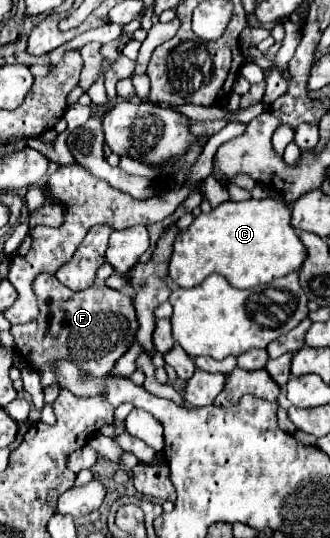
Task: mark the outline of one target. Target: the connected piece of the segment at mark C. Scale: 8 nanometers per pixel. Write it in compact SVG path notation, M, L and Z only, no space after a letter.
M279 194L263 200L229 200L209 214L199 214L173 242L169 278L181 288L191 288L217 272L235 288L253 288L299 270L307 252L299 244L289 216L291 212Z

